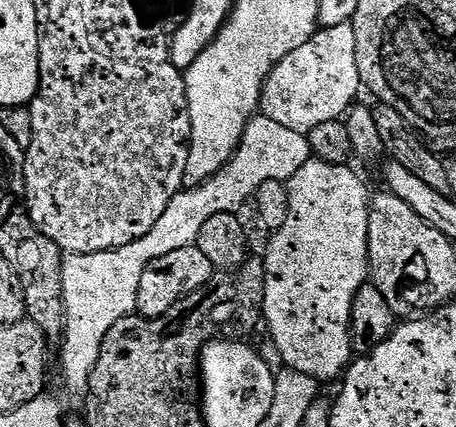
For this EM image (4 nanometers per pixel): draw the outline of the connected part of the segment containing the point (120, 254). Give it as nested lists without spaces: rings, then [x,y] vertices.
[[[255,115],[245,126],[241,145],[233,152],[232,159],[201,185],[177,193],[175,199],[167,203],[167,211],[163,211],[159,223],[155,223],[143,239],[102,253],[68,254],[61,262],[65,296],[65,332],[60,342],[61,373],[65,376],[66,387],[78,395],[88,390],[91,371],[95,371],[95,363],[99,363],[99,351],[103,339],[107,339],[107,331],[111,331],[119,319],[137,313],[139,279],[143,279],[143,271],[151,259],[159,259],[159,255],[167,255],[167,251],[179,247],[196,245],[199,231],[207,219],[224,212],[236,214],[248,201],[250,204],[256,198],[263,183],[288,182],[309,160],[308,136]]]

